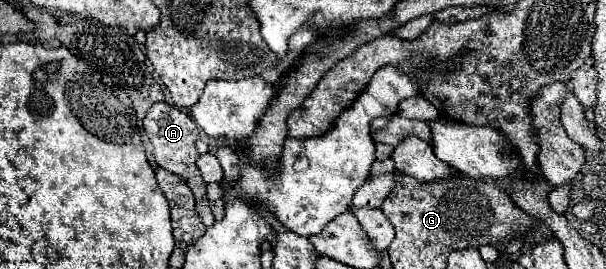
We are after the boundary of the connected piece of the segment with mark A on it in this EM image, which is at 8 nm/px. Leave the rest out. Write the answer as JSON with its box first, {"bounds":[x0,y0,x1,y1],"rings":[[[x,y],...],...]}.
{"bounds":[143,102,215,226],"rings":[[[157,102],[157,104],[153,104],[149,108],[143,124],[145,124],[145,132],[147,132],[149,140],[155,146],[155,162],[157,162],[157,166],[161,166],[161,168],[165,168],[165,170],[181,176],[189,184],[189,188],[195,194],[197,214],[201,216],[201,220],[203,220],[205,226],[213,226],[215,218],[211,214],[209,200],[205,196],[205,182],[201,178],[201,172],[199,172],[197,164],[195,164],[197,158],[199,158],[199,154],[195,150],[195,140],[199,138],[199,130],[197,130],[195,122],[191,120],[191,116],[187,116],[185,112],[181,112],[179,108],[167,104],[167,102]]]}

